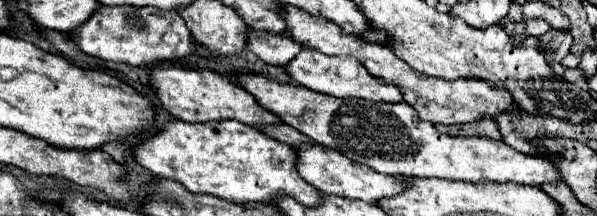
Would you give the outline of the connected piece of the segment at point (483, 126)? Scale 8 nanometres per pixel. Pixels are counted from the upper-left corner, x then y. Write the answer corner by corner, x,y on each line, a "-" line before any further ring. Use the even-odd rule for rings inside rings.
481,118
479,122
471,122
471,124
465,124
465,126
453,126
453,130
457,130
457,136
487,136
487,138
493,138
493,140
501,140
501,132
495,124
493,118

